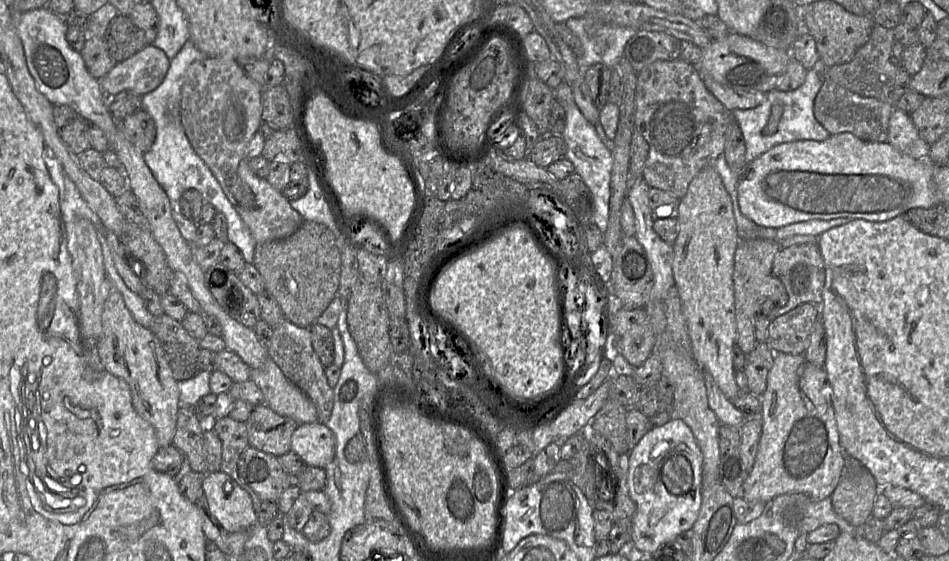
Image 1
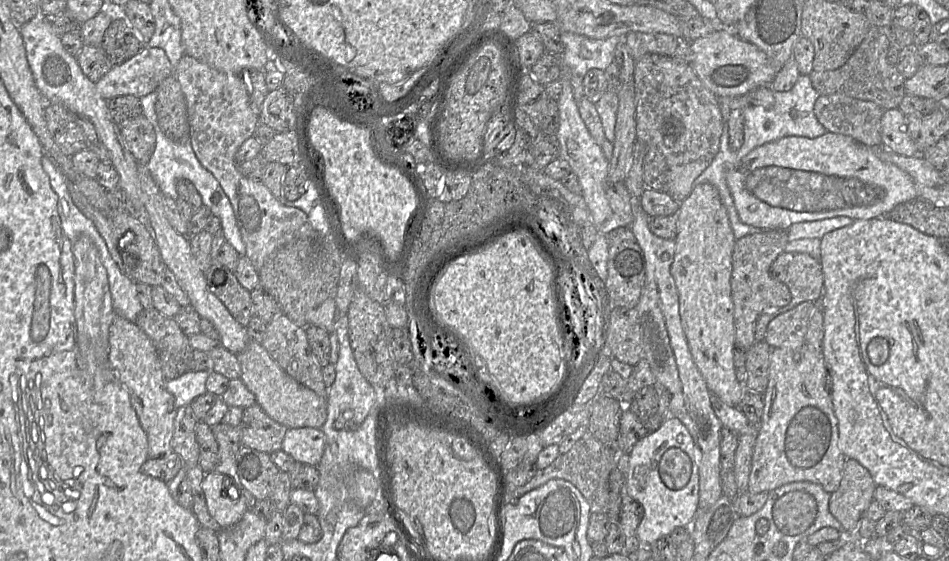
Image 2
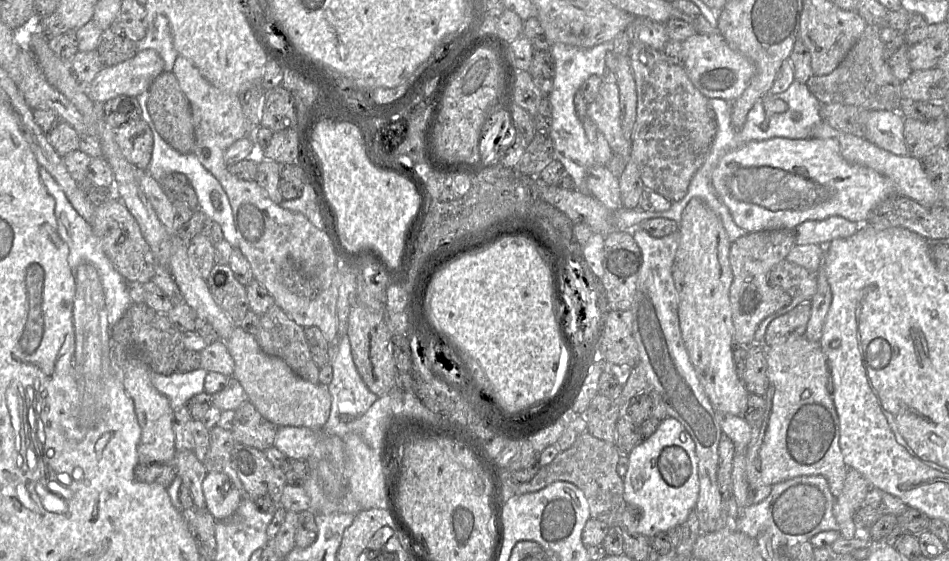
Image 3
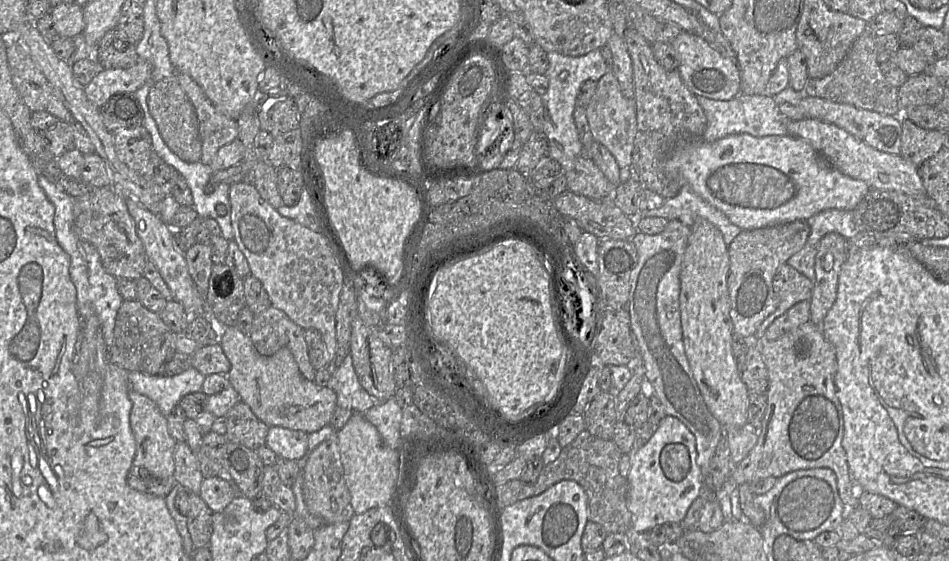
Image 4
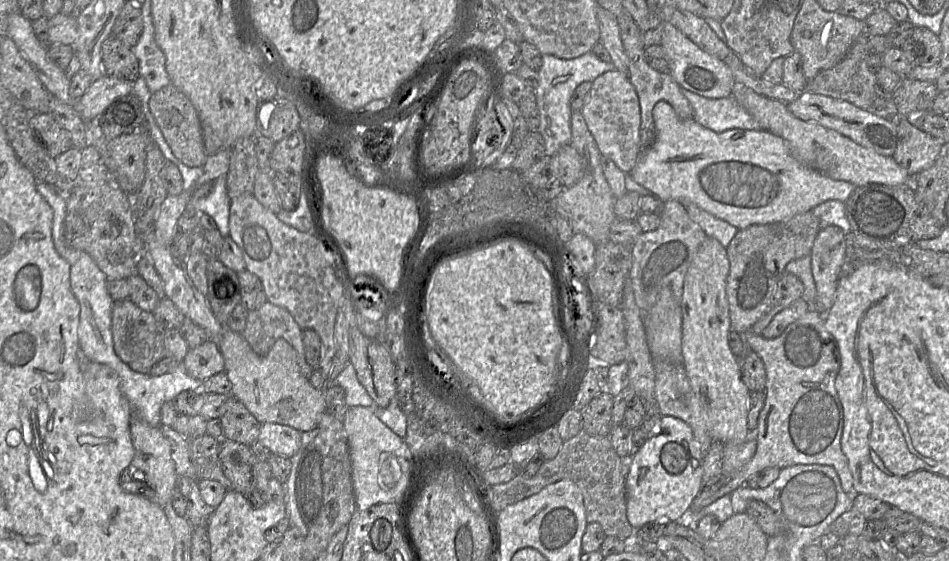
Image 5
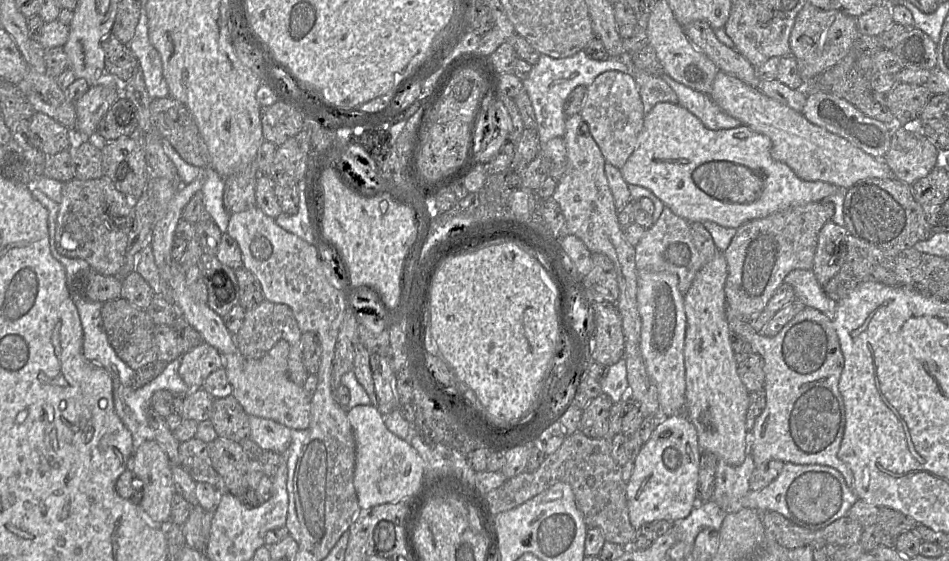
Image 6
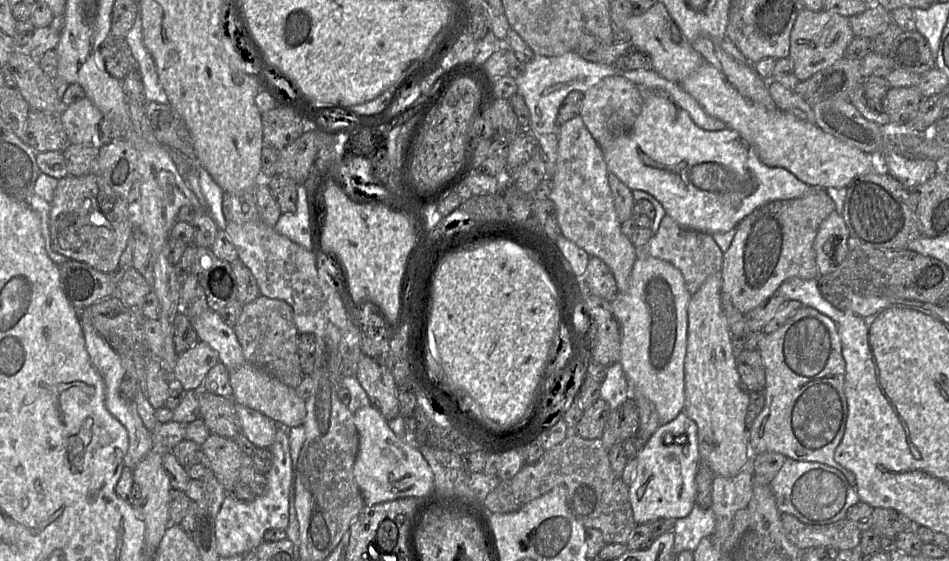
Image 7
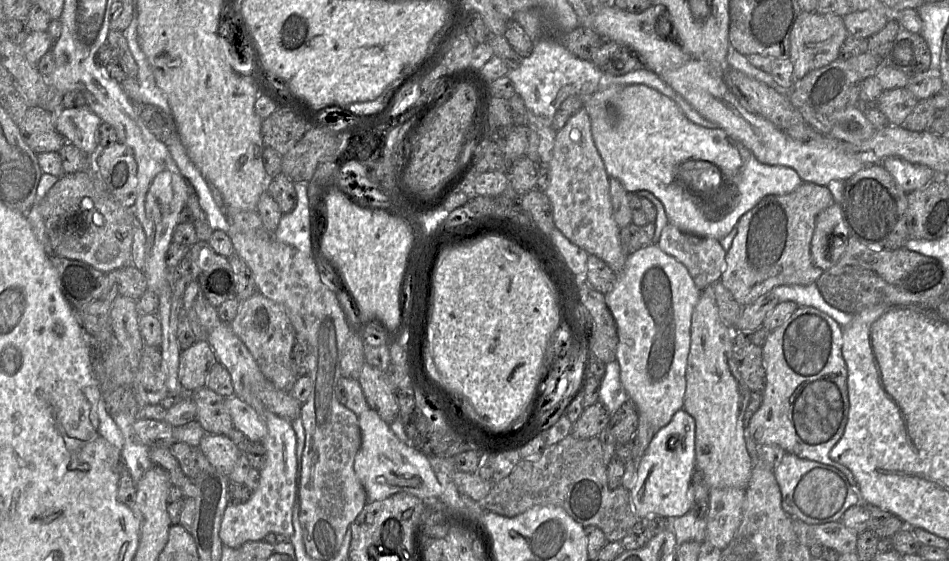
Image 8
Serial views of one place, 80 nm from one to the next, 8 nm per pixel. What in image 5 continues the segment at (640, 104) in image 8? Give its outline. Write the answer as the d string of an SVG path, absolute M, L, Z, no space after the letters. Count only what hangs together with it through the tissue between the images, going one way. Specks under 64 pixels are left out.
M659 101L654 106L652 116L654 141L640 152L636 165L628 175L663 203L676 200L682 204L695 204L739 230L753 224L787 220L828 200L845 202L856 187L850 182L832 179L805 166L790 154L781 137L769 131L734 128L717 133L703 127L693 118L680 119L666 101Z

